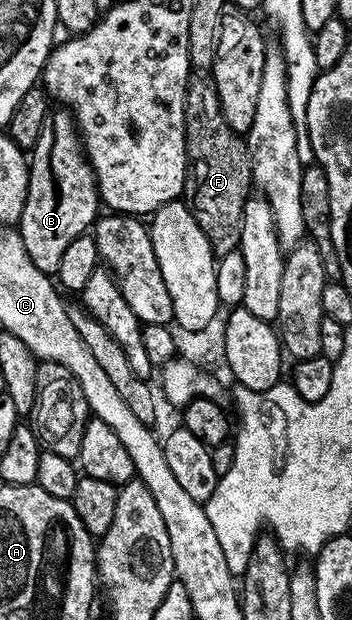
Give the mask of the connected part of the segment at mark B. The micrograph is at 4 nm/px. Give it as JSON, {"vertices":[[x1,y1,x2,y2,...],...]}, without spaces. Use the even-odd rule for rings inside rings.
{"vertices":[[50,109,43,132,39,132,39,140,31,151,27,200,19,223,23,248,27,248,31,264,35,264,39,272,56,275,59,263,63,261,63,251,71,245,71,240,96,223,97,206,97,178,85,156,77,123,68,109]]}

